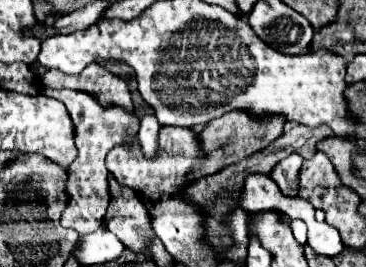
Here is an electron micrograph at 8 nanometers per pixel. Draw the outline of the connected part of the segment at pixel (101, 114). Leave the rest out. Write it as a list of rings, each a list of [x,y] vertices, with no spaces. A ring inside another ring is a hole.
[[[63,90],[63,92],[47,92],[49,96],[61,100],[69,116],[75,124],[75,144],[77,144],[77,158],[69,166],[69,182],[67,182],[67,194],[71,198],[69,208],[61,216],[61,224],[65,228],[73,228],[79,234],[89,234],[95,232],[101,226],[101,220],[107,210],[109,202],[109,190],[107,190],[107,166],[105,166],[105,156],[107,152],[117,146],[117,144],[127,144],[131,136],[139,128],[139,118],[135,112],[121,110],[119,106],[101,106],[93,94],[77,92],[77,90]]]

